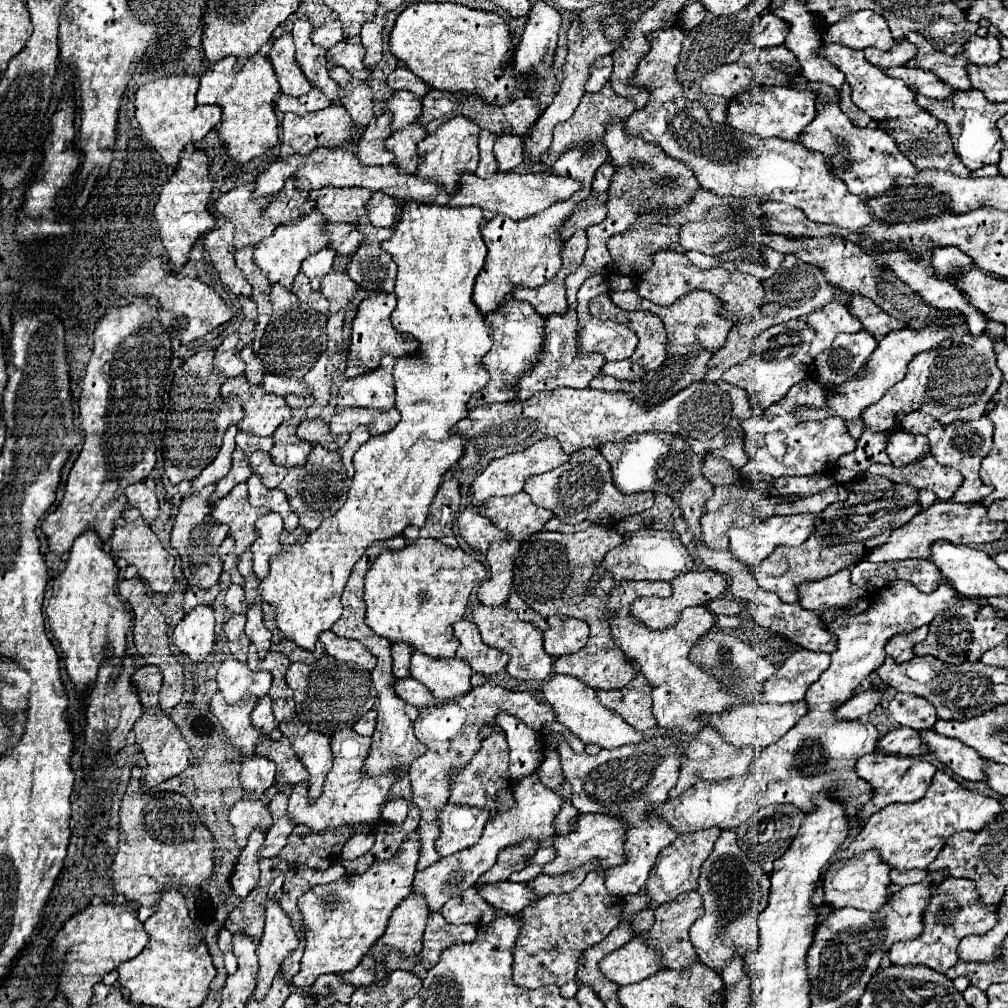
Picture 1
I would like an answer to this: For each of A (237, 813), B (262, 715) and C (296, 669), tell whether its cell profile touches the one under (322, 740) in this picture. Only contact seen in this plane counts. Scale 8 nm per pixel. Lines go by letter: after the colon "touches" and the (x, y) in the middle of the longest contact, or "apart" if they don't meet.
A: apart
B: touches (279, 730)
C: touches (311, 728)

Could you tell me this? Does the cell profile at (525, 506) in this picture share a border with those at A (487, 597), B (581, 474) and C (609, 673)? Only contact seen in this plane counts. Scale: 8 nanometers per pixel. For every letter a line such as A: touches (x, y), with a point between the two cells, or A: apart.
A: touches (513, 538)
B: touches (537, 504)
C: touches (531, 535)

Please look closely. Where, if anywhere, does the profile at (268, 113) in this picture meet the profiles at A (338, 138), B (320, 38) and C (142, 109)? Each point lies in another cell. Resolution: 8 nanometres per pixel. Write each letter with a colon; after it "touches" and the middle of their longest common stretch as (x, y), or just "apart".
A: touches (279, 133)
B: apart
C: touches (208, 104)

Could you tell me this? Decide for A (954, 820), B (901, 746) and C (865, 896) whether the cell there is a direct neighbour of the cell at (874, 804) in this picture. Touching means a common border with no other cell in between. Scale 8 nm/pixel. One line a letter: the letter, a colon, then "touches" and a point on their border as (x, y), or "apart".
A: touches (902, 802)
B: touches (897, 754)
C: apart

